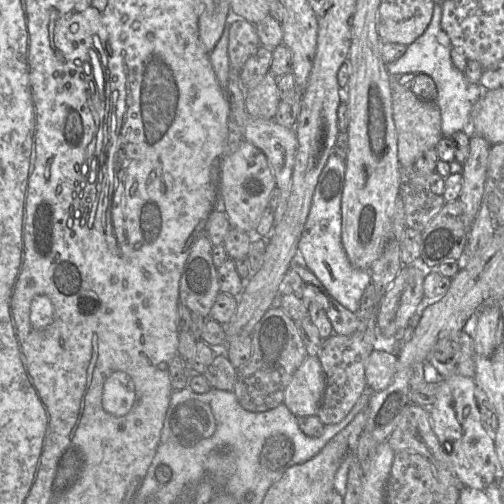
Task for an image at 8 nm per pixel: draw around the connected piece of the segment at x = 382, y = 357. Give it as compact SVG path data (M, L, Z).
M372 351L365 363L367 386L372 392L386 389L397 369L398 356L386 351Z

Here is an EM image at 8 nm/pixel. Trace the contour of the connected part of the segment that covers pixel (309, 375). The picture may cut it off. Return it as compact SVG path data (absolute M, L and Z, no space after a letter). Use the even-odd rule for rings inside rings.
M307 356L285 389L283 404L296 417L316 416L325 392L325 374L316 356Z

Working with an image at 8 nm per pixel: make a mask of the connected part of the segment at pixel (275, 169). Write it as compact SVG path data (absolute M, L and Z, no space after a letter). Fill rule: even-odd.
M248 118L244 138L264 153L281 193L289 191L298 148L294 129L283 127L274 120Z

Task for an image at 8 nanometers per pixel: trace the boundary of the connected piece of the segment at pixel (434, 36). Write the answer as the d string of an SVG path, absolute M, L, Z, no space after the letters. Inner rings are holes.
M442 5L434 6L432 19L426 31L406 49L405 54L398 60L387 64L390 77L404 74L425 74L433 79L438 95L435 100L441 114L441 132L449 138L456 132L465 132L474 136L471 130L471 112L474 104L485 91L480 84L470 83L462 72L457 70L451 60L452 45L446 33L441 29Z

